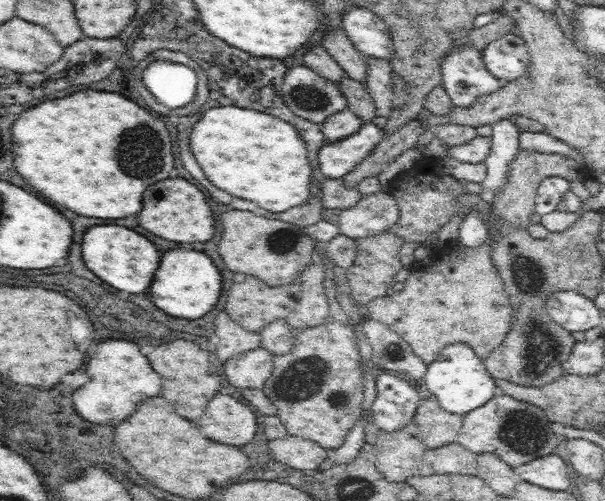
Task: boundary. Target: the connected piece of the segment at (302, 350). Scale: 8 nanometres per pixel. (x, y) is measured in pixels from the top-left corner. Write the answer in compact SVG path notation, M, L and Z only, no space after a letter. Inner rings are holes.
M328 316L325 321L302 329L291 328L291 349L284 354L273 355L269 377L263 391L267 399L276 407L276 414L281 419L286 435L316 441L321 447L337 449L345 434L352 426L359 413L359 406L364 396L362 387L361 359L355 341L355 333L350 323L335 321Z

